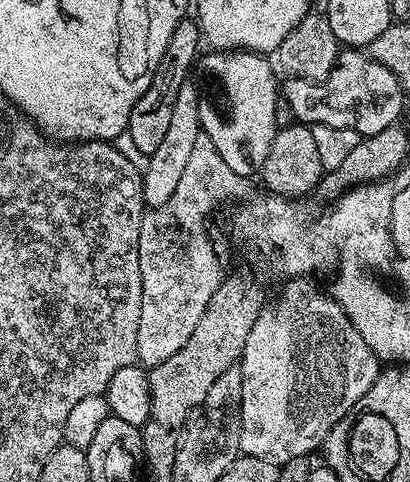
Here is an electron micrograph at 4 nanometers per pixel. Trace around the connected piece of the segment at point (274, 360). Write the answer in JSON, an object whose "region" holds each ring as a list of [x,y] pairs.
{"region":[[[296,276],[288,279],[286,281],[287,285],[280,290],[279,297],[272,304],[270,301],[263,307],[257,322],[253,322],[253,330],[249,330],[249,339],[245,342],[245,350],[241,361],[243,385],[241,386],[241,398],[237,405],[239,424],[243,427],[240,432],[237,432],[237,448],[244,456],[265,458],[278,465],[289,462],[298,456],[310,457],[312,455],[311,451],[314,448],[316,451],[322,445],[328,434],[333,430],[333,426],[337,426],[337,422],[341,422],[341,418],[345,418],[345,414],[349,414],[349,410],[353,410],[353,406],[363,397],[365,390],[369,390],[369,386],[373,386],[373,382],[379,377],[381,361],[375,357],[373,350],[369,350],[369,346],[365,346],[365,338],[361,338],[361,334],[357,334],[353,322],[349,322],[342,306],[326,291],[319,292],[318,286],[312,280],[306,276]]]}

